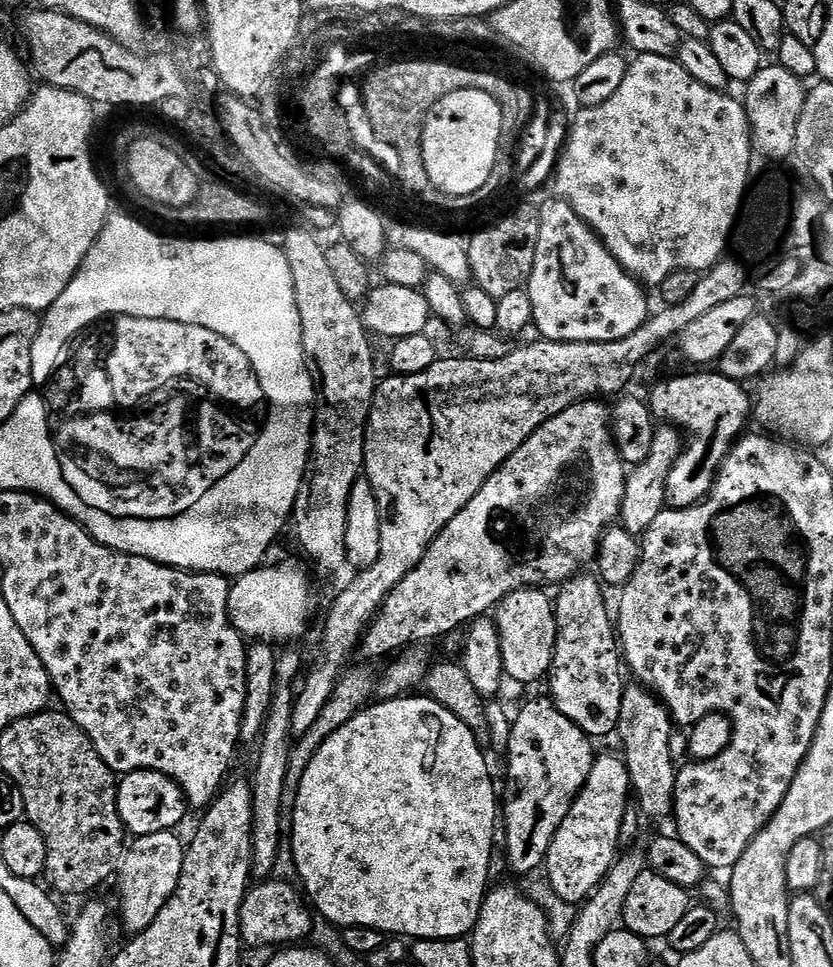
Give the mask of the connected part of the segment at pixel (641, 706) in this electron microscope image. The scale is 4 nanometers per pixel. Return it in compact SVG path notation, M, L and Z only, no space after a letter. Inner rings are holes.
M632 682L625 687L622 698L622 714L618 718L616 732L620 736L620 744L624 747L622 759L628 765L628 777L632 783L630 792L634 797L635 807L639 809L641 817L660 820L663 816L671 817L676 803L676 774L677 765L672 765L672 728L674 721L668 707L660 701L659 696L649 692L643 684Z

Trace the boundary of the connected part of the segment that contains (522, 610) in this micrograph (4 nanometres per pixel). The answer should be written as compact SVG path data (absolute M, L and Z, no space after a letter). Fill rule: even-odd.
M520 588L518 591L514 591L512 594L500 601L495 609L494 619L499 630L499 642L500 645L502 645L503 668L509 681L514 680L518 684L532 684L543 677L545 679L551 673L554 646L556 645L557 638L557 624L553 599L550 596L547 597L545 594L546 592L543 589Z

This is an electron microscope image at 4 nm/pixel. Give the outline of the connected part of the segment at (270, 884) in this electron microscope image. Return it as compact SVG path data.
M272 878L253 885L240 907L240 937L248 948L282 948L305 941L312 933L313 913L289 881Z

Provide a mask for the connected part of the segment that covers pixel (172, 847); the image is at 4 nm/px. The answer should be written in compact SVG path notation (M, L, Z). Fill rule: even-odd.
M175 831L146 834L135 837L127 845L120 861L118 881L120 880L120 920L128 934L146 930L150 922L158 918L162 906L166 906L178 886L186 844L176 835Z

